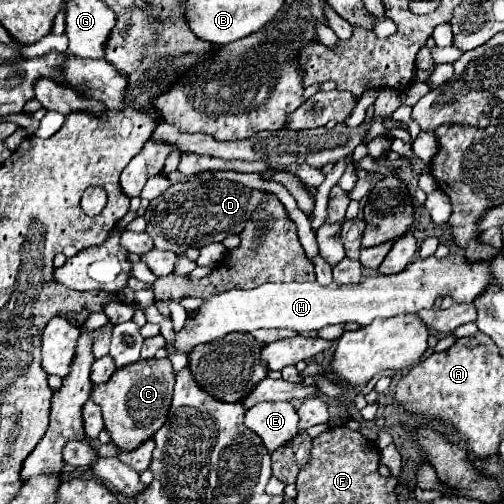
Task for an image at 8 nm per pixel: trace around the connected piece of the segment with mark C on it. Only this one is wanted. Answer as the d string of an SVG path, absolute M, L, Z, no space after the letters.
M155 357L117 369L105 385L93 385L91 399L101 407L105 429L121 451L137 449L139 443L153 437L163 425L167 419L173 385L175 377L171 373L171 361Z

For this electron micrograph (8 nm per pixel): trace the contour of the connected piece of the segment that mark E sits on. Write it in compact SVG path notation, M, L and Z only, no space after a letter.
M263 401L245 413L245 425L263 439L263 445L269 451L295 437L299 431L297 421L299 415L289 401Z

